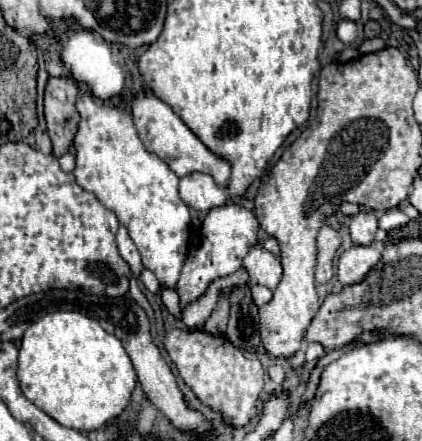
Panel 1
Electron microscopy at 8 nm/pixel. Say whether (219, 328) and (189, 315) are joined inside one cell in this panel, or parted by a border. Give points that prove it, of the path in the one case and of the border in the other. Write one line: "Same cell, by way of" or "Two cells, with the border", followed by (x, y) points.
Two cells, with the border (202, 329), (207, 318), (215, 309), (220, 291), (228, 293)

